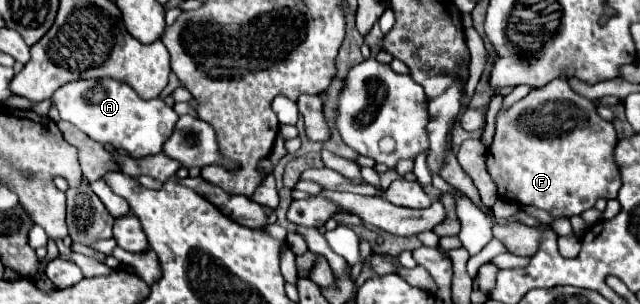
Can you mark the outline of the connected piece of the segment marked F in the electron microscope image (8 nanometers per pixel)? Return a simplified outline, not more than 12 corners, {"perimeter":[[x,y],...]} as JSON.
{"perimeter":[[557,78],[497,114],[499,196],[617,198],[617,132]]}

